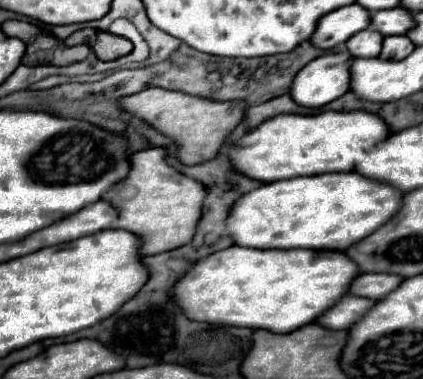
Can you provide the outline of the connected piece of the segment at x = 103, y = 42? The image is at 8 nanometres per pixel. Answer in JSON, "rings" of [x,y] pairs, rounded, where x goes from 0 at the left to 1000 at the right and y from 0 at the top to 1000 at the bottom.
{"rings":[[[227,84],[227,111],[217,116],[217,132],[236,158],[274,158],[284,148],[298,148],[312,137],[312,111],[293,95],[274,95],[260,84]]]}

